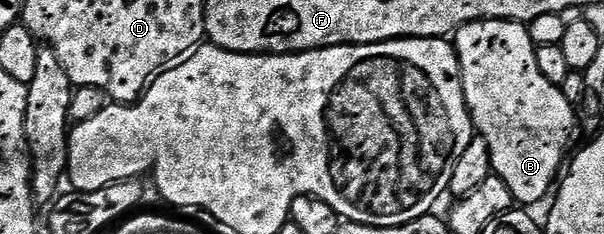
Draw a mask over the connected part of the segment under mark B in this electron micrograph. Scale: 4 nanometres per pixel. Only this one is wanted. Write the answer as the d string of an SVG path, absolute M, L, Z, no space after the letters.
M479 19L478 22L467 23L466 26L460 27L454 32L454 46L460 62L460 76L462 77L464 100L468 106L468 116L472 118L475 134L484 139L490 149L495 178L506 181L506 189L510 189L513 200L517 204L528 205L524 203L540 203L544 198L547 200L553 194L554 188L561 178L562 168L569 158L569 156L567 157L568 146L572 143L572 134L578 131L577 108L563 96L561 88L555 87L550 81L546 81L546 77L542 77L542 69L538 69L537 46L534 42L533 32L525 24L512 23L508 19Z

